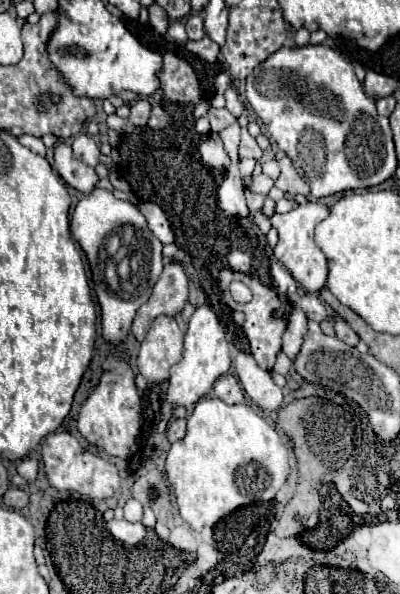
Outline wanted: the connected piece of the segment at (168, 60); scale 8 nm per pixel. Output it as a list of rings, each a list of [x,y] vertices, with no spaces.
[[[174,53],[162,55],[162,69],[158,71],[156,77],[168,101],[178,101],[178,103],[200,101],[200,85],[194,69]]]

